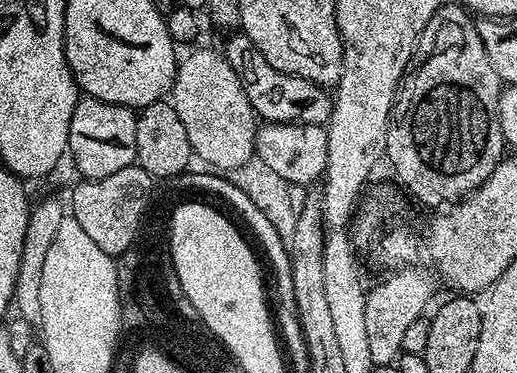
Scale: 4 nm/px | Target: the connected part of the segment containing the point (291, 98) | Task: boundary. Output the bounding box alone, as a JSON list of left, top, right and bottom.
[225,31,333,126]

